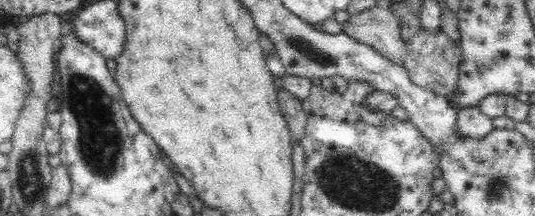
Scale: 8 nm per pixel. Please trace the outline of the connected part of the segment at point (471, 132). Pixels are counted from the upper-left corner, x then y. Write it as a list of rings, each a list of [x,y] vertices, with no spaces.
[[[478,106],[462,107],[456,111],[454,135],[458,139],[482,140],[493,131],[493,118],[483,114]]]

